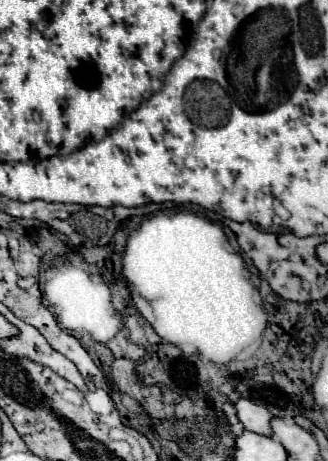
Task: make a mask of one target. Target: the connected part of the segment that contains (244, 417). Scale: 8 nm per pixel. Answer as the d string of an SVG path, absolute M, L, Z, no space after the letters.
M238 399L234 407L236 407L236 415L240 423L244 425L244 429L260 433L260 435L272 435L270 425L268 425L268 421L272 419L272 413L266 407L256 405L250 399Z

